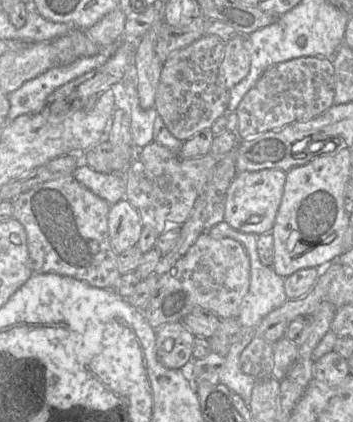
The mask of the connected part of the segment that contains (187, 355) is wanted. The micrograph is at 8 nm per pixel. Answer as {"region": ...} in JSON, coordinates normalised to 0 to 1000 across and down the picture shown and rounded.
{"region":[[[467,765],[439,780],[450,858],[482,874],[513,874],[547,851],[552,796],[513,765]]]}

